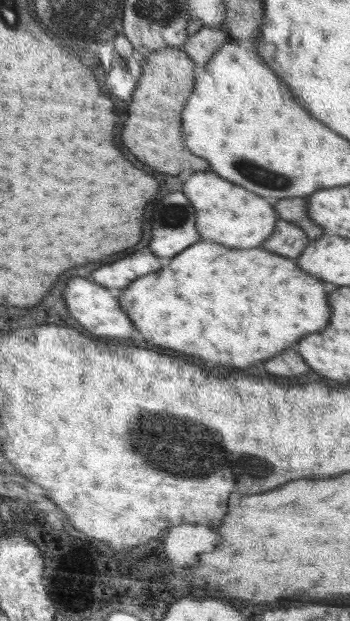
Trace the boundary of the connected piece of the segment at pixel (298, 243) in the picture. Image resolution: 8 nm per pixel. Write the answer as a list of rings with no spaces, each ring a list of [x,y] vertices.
[[[279,219],[276,221],[272,234],[268,236],[268,240],[260,246],[264,246],[264,249],[270,250],[270,252],[284,254],[288,258],[297,258],[310,243],[310,239],[302,227]]]

